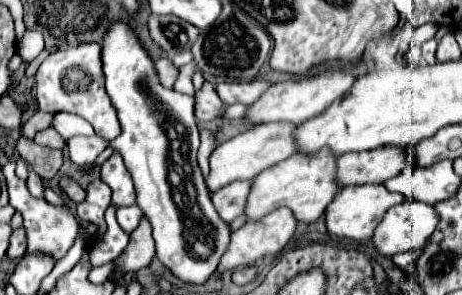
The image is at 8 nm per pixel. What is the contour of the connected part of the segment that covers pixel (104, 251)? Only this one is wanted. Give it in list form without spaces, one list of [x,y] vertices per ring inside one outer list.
[[[109,205],[109,209],[105,211],[107,229],[101,235],[99,243],[89,251],[89,265],[91,267],[99,267],[99,265],[105,265],[105,263],[113,261],[127,247],[127,237],[129,235],[119,227],[119,223],[115,219],[115,209],[117,209],[115,205]]]

